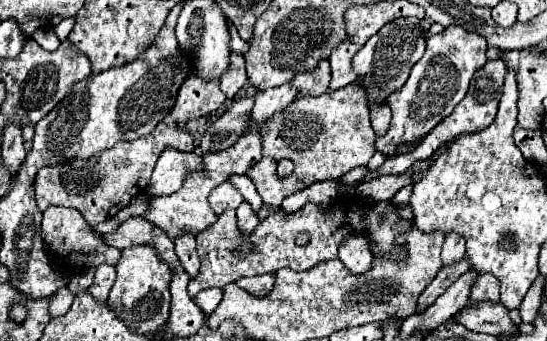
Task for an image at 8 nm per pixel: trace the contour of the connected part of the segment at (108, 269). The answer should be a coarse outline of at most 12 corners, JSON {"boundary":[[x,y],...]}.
{"boundary":[[113,265],[95,269],[89,293],[105,303],[115,281]]}

